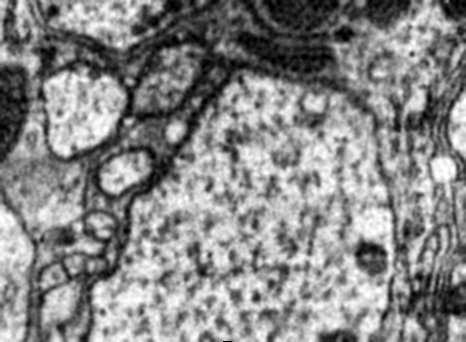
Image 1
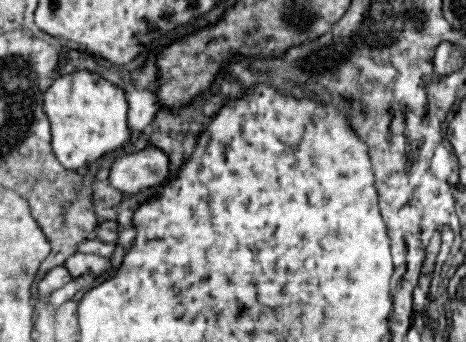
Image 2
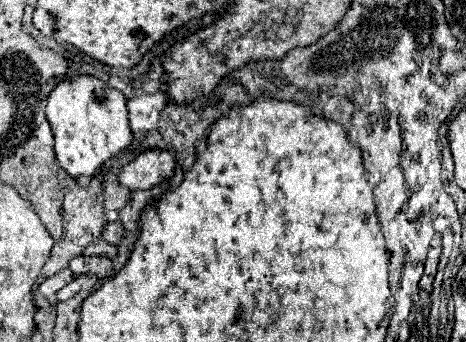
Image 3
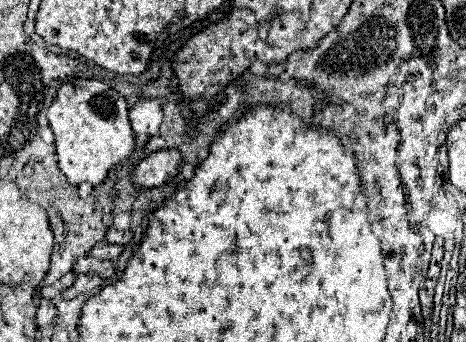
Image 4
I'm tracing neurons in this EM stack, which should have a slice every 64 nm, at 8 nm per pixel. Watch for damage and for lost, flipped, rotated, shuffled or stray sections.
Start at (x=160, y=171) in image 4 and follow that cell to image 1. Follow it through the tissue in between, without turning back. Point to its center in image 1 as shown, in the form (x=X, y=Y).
(x=132, y=169)

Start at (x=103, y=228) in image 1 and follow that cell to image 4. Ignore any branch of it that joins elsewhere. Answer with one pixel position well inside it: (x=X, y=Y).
(x=116, y=236)

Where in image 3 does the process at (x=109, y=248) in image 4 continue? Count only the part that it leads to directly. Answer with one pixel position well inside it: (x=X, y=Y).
(x=103, y=250)

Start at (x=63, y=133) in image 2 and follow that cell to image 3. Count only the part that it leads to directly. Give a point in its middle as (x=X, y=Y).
(x=90, y=120)

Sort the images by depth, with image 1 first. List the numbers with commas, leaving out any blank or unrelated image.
1, 2, 3, 4

